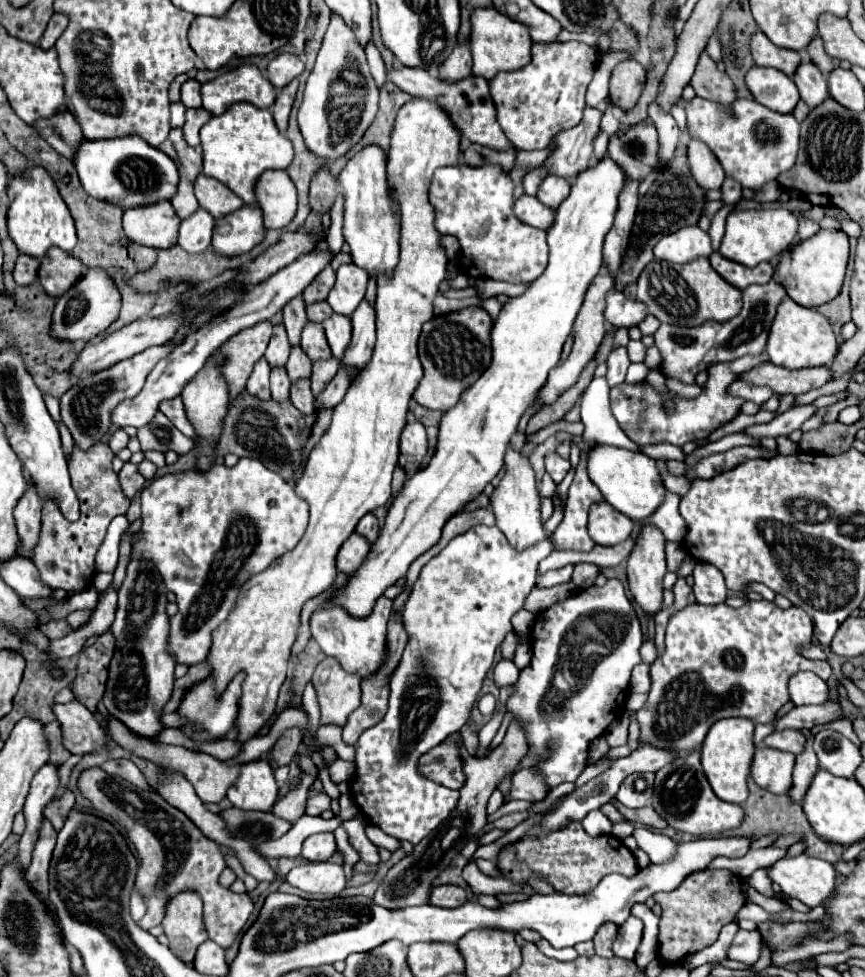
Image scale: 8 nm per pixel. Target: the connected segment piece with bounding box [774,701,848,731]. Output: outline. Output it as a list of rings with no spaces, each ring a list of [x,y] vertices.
[[[828,701],[824,705],[804,705],[804,707],[794,707],[790,713],[784,717],[776,719],[774,731],[784,731],[784,729],[812,729],[812,725],[822,725],[840,717],[848,717],[834,701]]]

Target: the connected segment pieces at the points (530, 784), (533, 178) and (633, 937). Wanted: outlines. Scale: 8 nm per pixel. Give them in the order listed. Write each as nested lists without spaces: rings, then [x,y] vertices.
[[[522,769],[520,773],[516,773],[512,777],[512,787],[508,791],[508,795],[504,797],[504,803],[510,799],[526,799],[526,801],[542,801],[546,797],[546,785],[540,783],[540,779],[536,779],[532,775],[530,769]]]
[[[538,167],[538,169],[532,169],[530,173],[526,173],[524,175],[524,179],[522,179],[522,185],[524,185],[524,193],[526,195],[536,195],[536,191],[538,191],[538,185],[540,185],[540,181],[546,177],[546,171],[542,169],[542,167]]]
[[[630,917],[624,925],[620,925],[618,929],[618,937],[614,941],[614,953],[618,957],[624,957],[624,959],[634,959],[636,955],[636,949],[642,941],[642,931],[644,931],[644,923],[636,917]]]

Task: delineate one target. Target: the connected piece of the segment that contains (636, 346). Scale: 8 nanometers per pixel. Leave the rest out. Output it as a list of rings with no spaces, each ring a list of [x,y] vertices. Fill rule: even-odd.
[[[630,341],[626,345],[628,349],[628,355],[630,355],[630,361],[636,363],[636,361],[644,361],[644,355],[646,355],[646,347],[642,345],[642,341]]]

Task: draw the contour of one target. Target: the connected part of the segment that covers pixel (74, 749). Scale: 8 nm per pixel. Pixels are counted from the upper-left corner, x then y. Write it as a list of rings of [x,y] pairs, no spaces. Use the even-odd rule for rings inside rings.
[[[56,703],[54,715],[62,723],[62,743],[70,753],[86,755],[108,747],[106,731],[102,729],[100,721],[86,711],[86,707],[82,707],[82,703]]]

